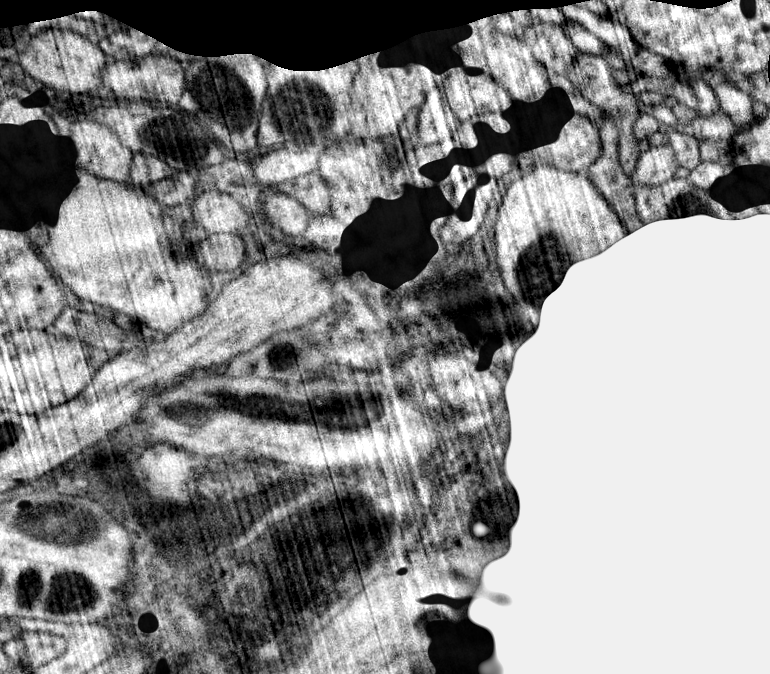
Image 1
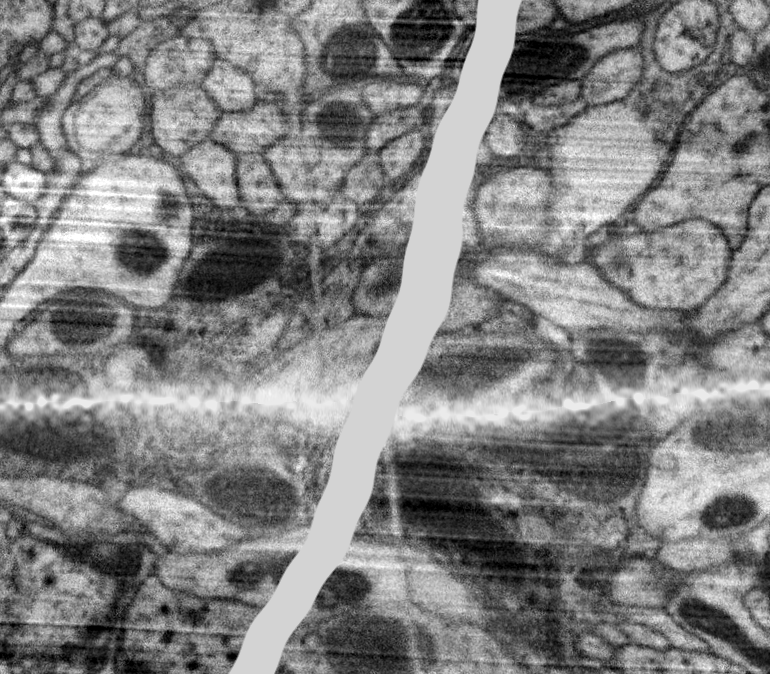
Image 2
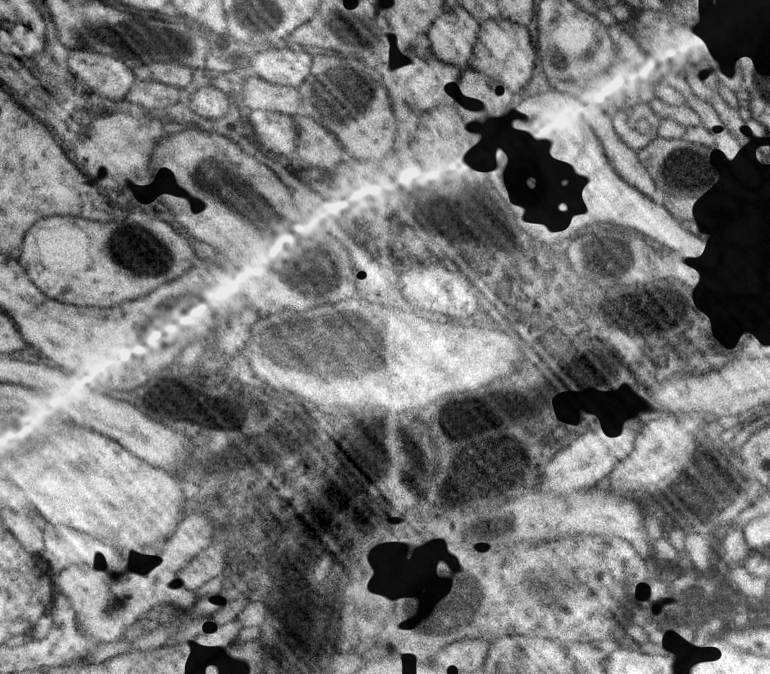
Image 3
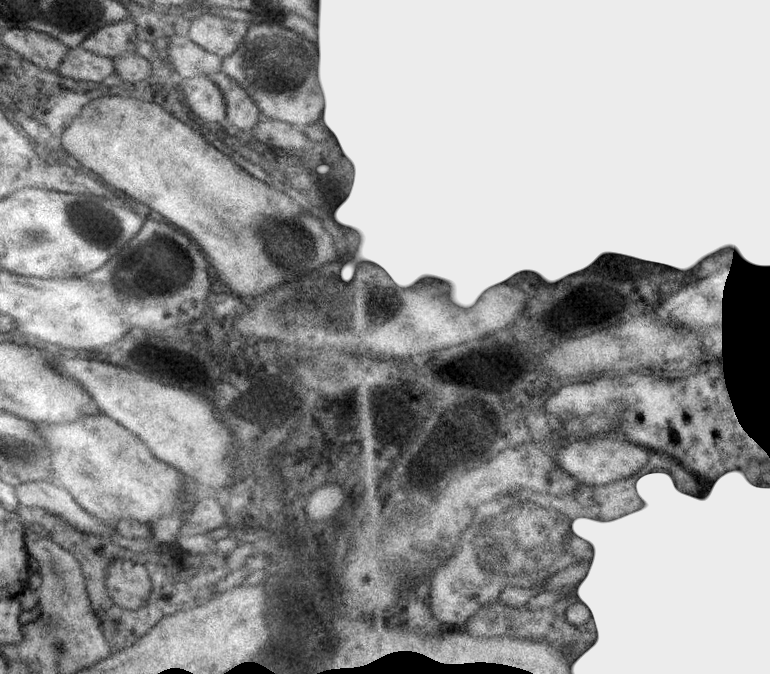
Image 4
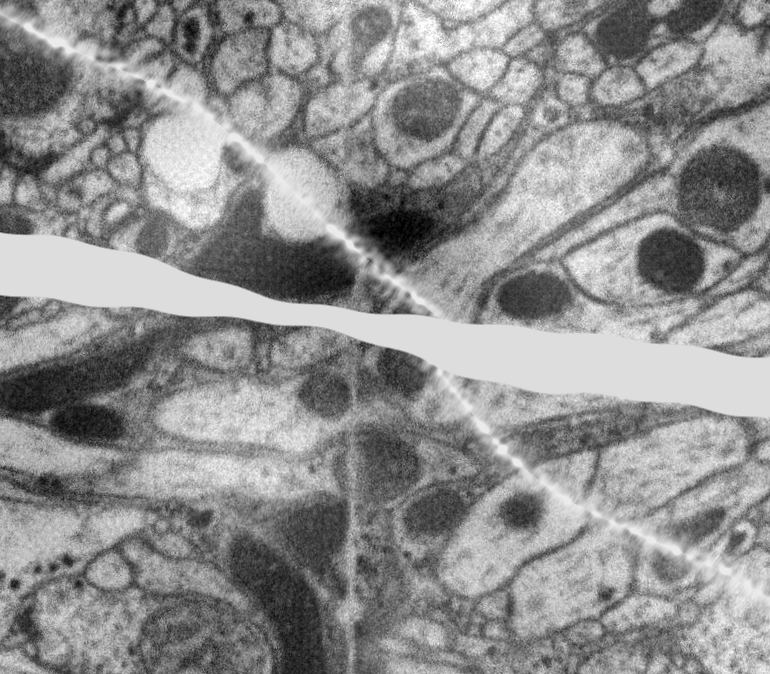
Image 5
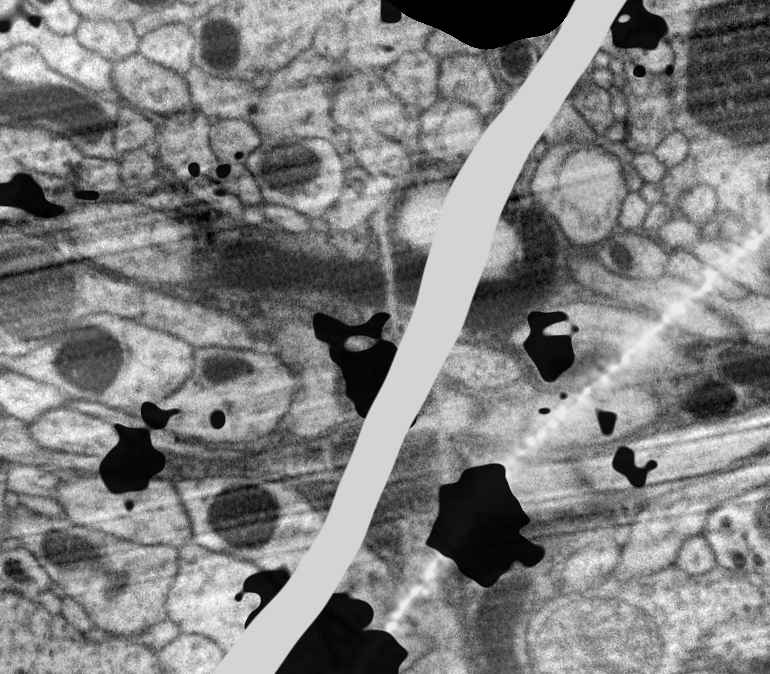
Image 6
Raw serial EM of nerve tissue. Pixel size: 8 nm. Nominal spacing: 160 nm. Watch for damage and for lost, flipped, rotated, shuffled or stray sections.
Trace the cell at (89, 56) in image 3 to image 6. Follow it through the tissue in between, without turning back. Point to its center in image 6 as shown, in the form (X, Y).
(38, 150)

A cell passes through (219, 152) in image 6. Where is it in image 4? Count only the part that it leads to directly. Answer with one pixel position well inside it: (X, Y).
(213, 34)

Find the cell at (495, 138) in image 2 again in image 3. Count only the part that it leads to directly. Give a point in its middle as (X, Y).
(207, 103)

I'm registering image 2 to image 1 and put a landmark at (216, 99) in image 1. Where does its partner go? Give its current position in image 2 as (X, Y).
(430, 22)

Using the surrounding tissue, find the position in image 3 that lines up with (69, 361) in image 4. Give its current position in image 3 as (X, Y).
(95, 400)

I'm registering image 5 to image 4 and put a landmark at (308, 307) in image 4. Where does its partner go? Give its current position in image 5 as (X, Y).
(403, 397)

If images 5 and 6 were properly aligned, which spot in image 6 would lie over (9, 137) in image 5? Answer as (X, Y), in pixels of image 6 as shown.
(758, 151)

